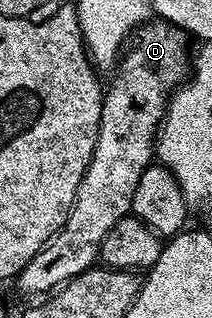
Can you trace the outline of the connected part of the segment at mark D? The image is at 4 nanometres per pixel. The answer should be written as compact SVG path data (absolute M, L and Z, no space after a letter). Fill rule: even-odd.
M161 19L147 21L126 38L113 70L114 82L108 85L102 98L102 118L96 147L92 151L84 179L76 191L72 211L60 232L18 272L16 284L20 292L46 295L80 275L85 269L95 268L102 252L102 240L108 235L108 231L112 231L112 227L116 227L116 223L120 223L120 219L131 212L132 195L136 195L140 175L144 175L146 168L155 160L156 138L162 127L162 118L166 116L167 104L174 90L192 72L192 49L190 53L186 41L188 42L187 34Z

